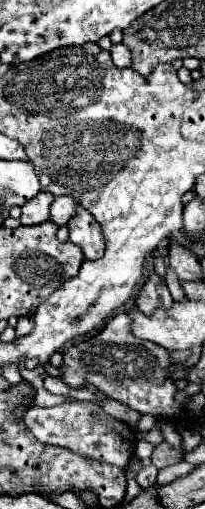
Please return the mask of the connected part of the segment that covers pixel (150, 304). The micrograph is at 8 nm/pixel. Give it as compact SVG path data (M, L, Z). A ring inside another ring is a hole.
M150 274L144 288L140 290L140 294L136 296L136 306L144 312L144 314L152 314L154 308L158 306L172 306L172 298L170 292L166 290L166 282L158 276L158 274Z

